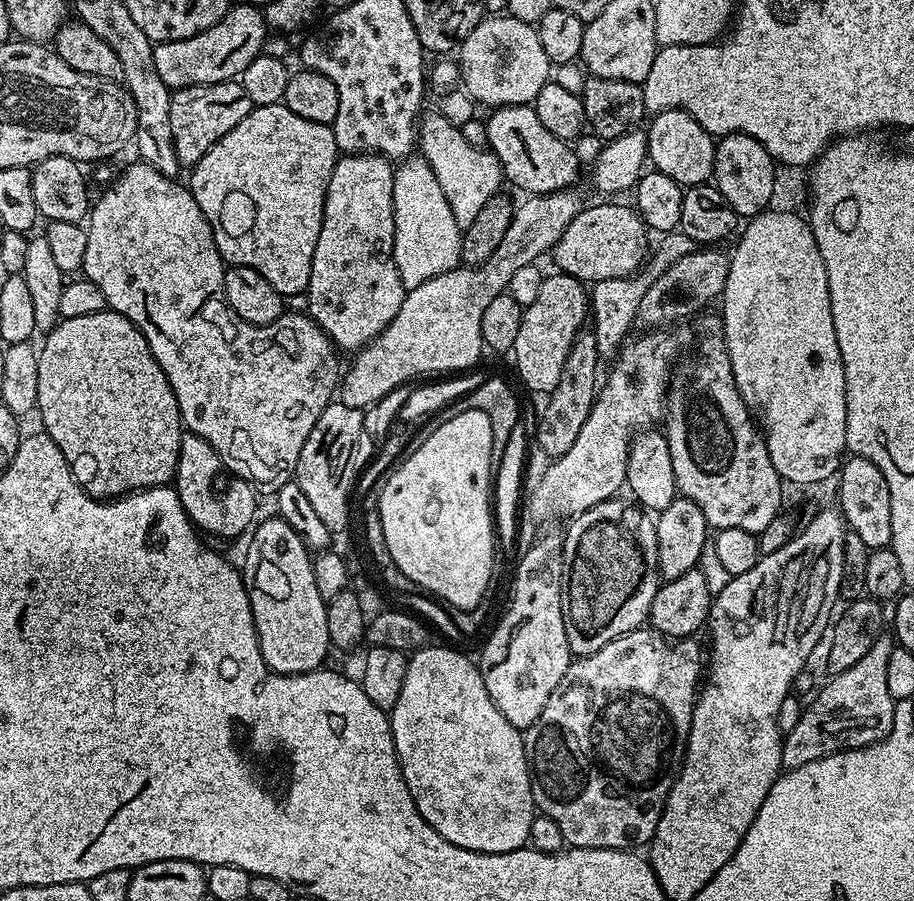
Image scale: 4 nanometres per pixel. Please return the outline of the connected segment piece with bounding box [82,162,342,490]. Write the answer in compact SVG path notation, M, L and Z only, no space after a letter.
M143 162L135 163L136 164L130 165L129 168L126 169L125 172L122 173L121 176L118 177L117 180L114 181L113 184L110 185L109 188L101 194L100 197L97 198L97 200L95 197L94 203L91 205L90 215L86 220L88 237L86 238L86 258L84 259L84 266L82 269L83 275L90 282L94 282L94 286L98 286L98 290L102 290L105 305L107 305L111 311L122 314L125 318L127 318L128 321L130 321L131 324L135 326L135 328L146 338L146 342L150 346L150 350L154 354L154 358L158 362L158 366L162 366L162 370L166 374L166 378L174 390L174 398L178 402L178 410L180 411L180 419L182 421L183 427L187 429L187 431L193 436L197 436L198 438L206 438L206 442L210 442L210 446L214 446L214 450L218 454L221 465L223 465L227 471L229 468L229 470L232 471L231 475L233 477L246 480L249 484L253 486L259 486L261 489L263 489L262 487L269 488L269 490L278 489L290 479L293 473L295 473L296 463L302 454L302 446L306 442L306 438L310 438L310 430L314 430L314 426L318 422L318 418L325 410L327 410L329 404L333 403L334 397L337 395L338 385L342 379L342 364L340 368L340 360L338 357L336 357L336 355L338 355L338 349L336 345L333 344L328 335L324 333L317 324L315 324L311 316L305 314L303 311L300 311L301 313L291 312L291 310L285 311L281 316L279 316L279 318L277 318L274 322L270 322L269 324L251 324L250 322L243 320L243 318L239 316L239 314L237 314L231 306L228 305L228 299L224 296L224 270L226 265L224 261L220 259L220 251L216 249L214 234L210 230L210 226L206 222L206 218L202 214L202 210L198 206L198 202L192 196L191 191L189 191L185 185L183 188L182 185L176 184L180 182L177 182L175 179L162 175L162 173L158 170L154 170L154 166L150 166L149 164L145 164Z

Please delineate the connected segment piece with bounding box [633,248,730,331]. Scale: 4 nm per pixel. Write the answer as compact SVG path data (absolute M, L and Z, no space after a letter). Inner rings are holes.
M698 248L678 262L672 264L666 273L648 289L644 295L634 325L639 331L651 331L659 327L679 323L680 320L704 307L715 297L721 297L725 288L726 275L729 274L729 255L718 248Z

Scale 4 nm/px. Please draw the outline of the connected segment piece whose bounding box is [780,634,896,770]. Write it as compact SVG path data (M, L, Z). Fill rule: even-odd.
M881 634L874 646L870 646L870 650L866 650L866 654L862 654L858 662L854 662L854 666L825 679L824 689L822 684L819 691L811 697L813 700L809 704L807 701L806 707L801 711L798 726L794 726L794 730L783 737L780 753L785 769L806 766L806 762L814 762L832 752L843 752L846 748L865 748L867 744L884 740L886 734L890 734L896 701L886 687L886 665L890 663L893 647L893 637Z

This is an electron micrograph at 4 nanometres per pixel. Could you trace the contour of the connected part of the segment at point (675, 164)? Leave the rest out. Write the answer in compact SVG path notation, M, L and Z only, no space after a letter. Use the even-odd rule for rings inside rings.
M675 108L655 113L651 117L652 125L646 128L648 142L647 159L652 160L655 171L674 178L682 186L707 184L712 180L716 140L690 114Z

